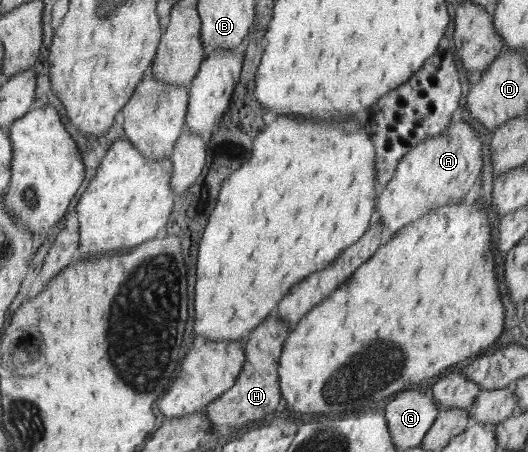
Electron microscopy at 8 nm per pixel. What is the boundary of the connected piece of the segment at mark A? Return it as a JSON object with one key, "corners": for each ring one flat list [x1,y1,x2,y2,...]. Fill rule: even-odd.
{"corners":[[457,116,445,133,431,137,411,150,399,164,393,180,378,197,380,222,385,225,386,239,395,237,406,226,423,218,434,208,463,201,481,170,481,140,471,126]]}

